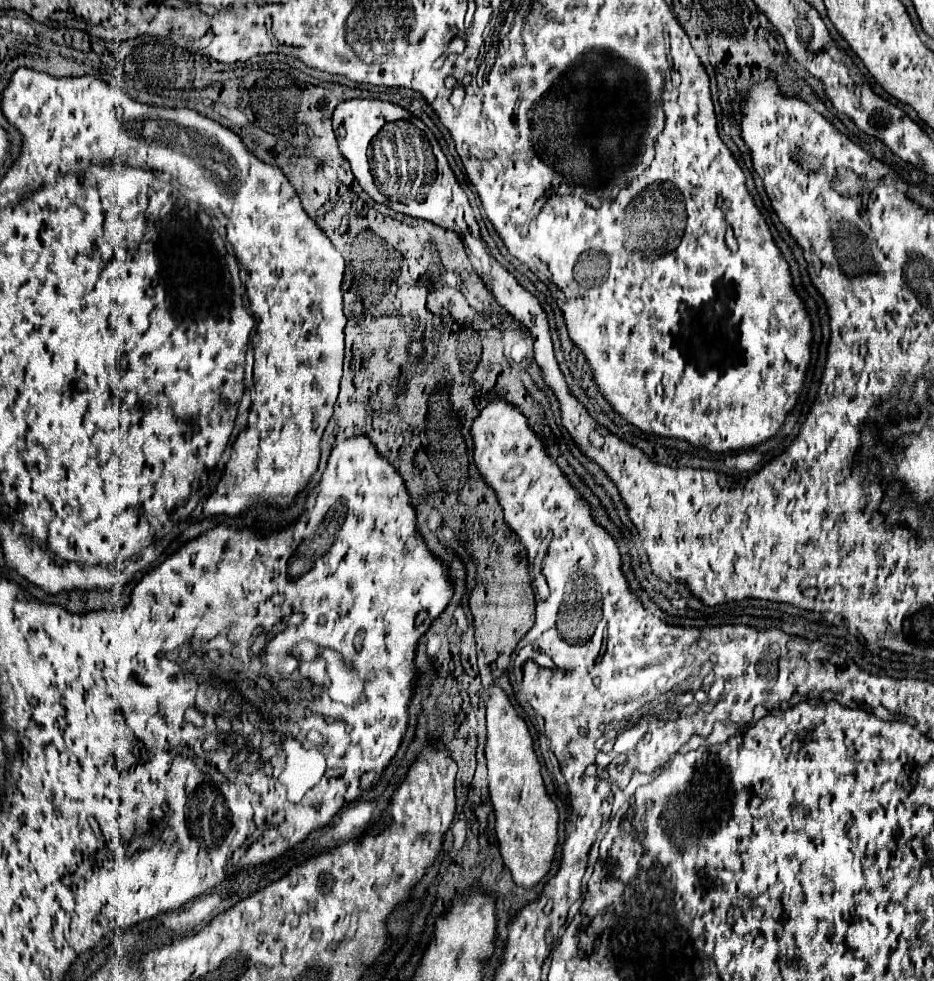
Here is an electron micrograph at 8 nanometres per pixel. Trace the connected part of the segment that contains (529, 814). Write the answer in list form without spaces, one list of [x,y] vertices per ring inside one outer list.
[[[492,687],[486,705],[486,763],[488,789],[496,815],[496,837],[500,855],[510,869],[512,879],[520,887],[532,887],[550,869],[554,849],[558,843],[558,809],[546,793],[540,763],[532,749],[532,737],[524,719],[514,711],[502,689]]]

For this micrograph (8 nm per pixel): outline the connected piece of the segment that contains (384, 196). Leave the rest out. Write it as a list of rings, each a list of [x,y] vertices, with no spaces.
[[[348,99],[334,109],[332,123],[334,131],[338,131],[338,147],[342,155],[350,161],[356,181],[374,201],[384,203],[390,209],[402,209],[404,215],[420,217],[442,227],[452,227],[452,203],[462,203],[464,191],[450,169],[434,133],[418,117],[394,103],[378,99]]]

